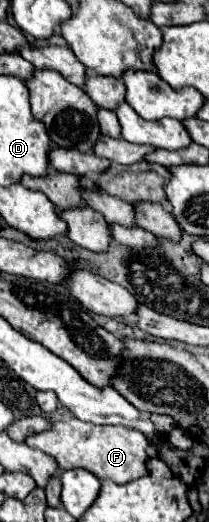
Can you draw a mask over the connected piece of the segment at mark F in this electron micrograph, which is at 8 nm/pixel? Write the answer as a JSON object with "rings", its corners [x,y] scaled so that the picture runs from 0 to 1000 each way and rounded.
{"rings":[[[335,801],[316,808],[249,808],[249,820],[153,831],[124,843],[134,854],[182,858],[249,874],[278,885],[287,900],[325,897],[411,897],[478,920],[545,920],[555,927],[603,927],[689,912],[699,900],[699,858],[708,843],[670,824],[603,816],[469,816],[431,808],[392,808],[373,801]]]}

